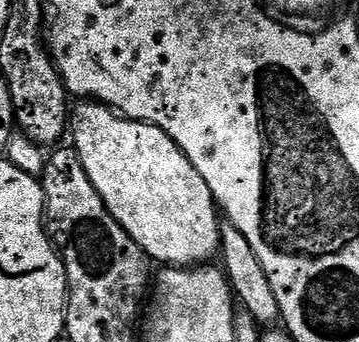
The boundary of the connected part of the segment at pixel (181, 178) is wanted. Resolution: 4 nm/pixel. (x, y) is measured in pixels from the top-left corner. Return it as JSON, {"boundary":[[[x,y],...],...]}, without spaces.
{"boundary":[[[83,100],[78,105],[79,107],[76,110],[74,107],[69,118],[69,138],[75,141],[72,142],[73,149],[79,153],[79,159],[93,184],[93,188],[97,188],[105,208],[115,217],[117,224],[121,224],[121,228],[125,228],[127,235],[140,246],[148,259],[155,261],[156,258],[157,261],[163,262],[159,264],[166,264],[171,268],[191,268],[196,264],[210,263],[212,261],[211,257],[216,257],[219,254],[221,214],[215,205],[215,197],[209,192],[209,184],[205,184],[205,180],[201,180],[201,172],[197,172],[197,168],[193,168],[193,164],[181,152],[181,148],[177,144],[173,144],[173,140],[168,134],[161,132],[161,128],[151,126],[148,122],[134,122],[132,118],[124,118],[123,115],[116,114],[110,106],[104,106],[101,102]]]}

